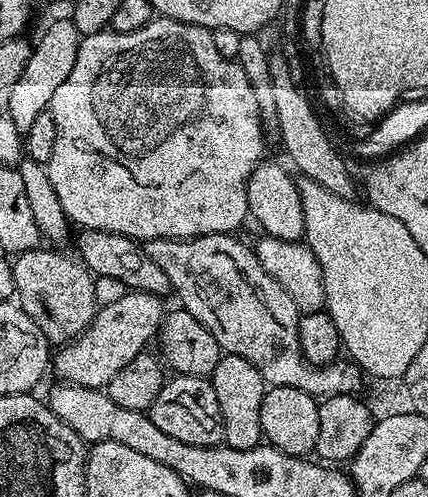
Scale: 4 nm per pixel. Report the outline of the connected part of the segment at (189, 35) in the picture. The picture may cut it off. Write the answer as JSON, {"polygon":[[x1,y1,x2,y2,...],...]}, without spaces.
{"polygon":[[156,17,151,23,144,25,144,29,136,29,136,33,107,29,85,36,79,45,72,73,61,82,48,109,56,121,56,146,52,149,52,157,44,166,51,178,52,188,60,199,60,206,71,224,87,231,111,231,113,235,127,235,135,241,149,241,192,239,196,235,224,235,237,232,237,227,242,222,247,222,250,213,246,192,248,177,252,177,252,169,263,162,265,155,262,154,266,151,268,139,264,134,262,111,258,108,256,93,244,69,216,49,212,34,207,28]]}

